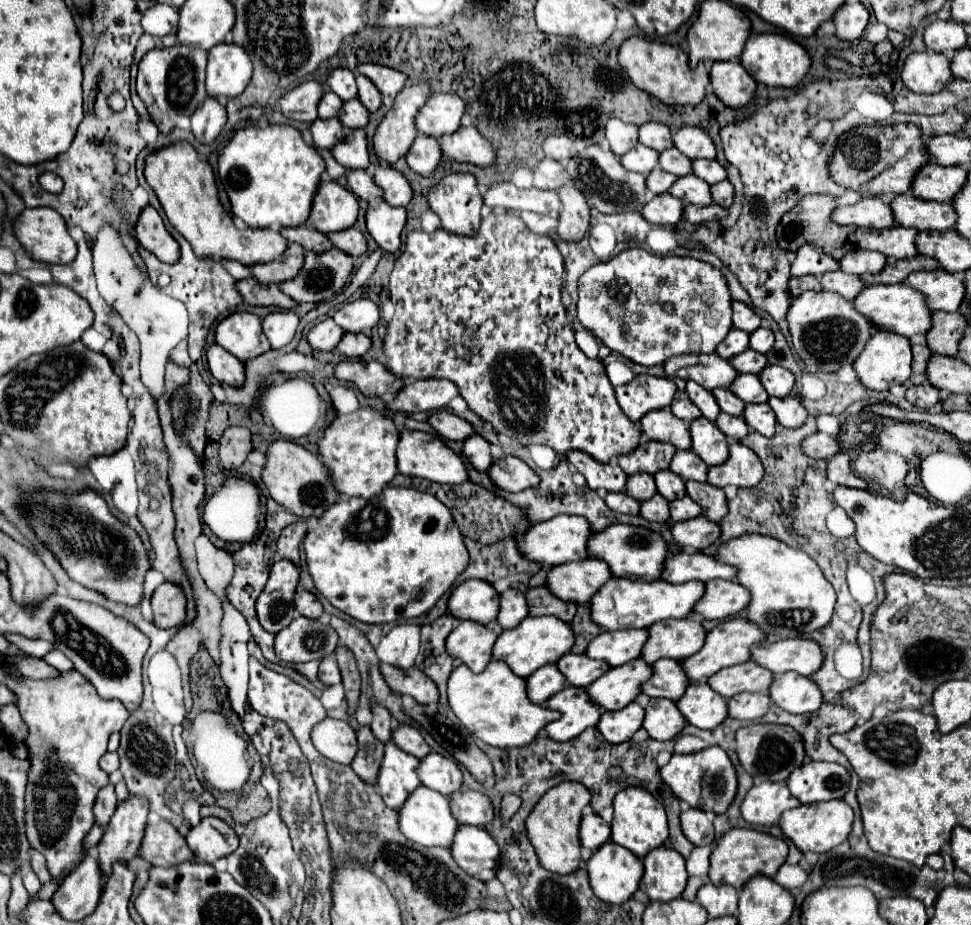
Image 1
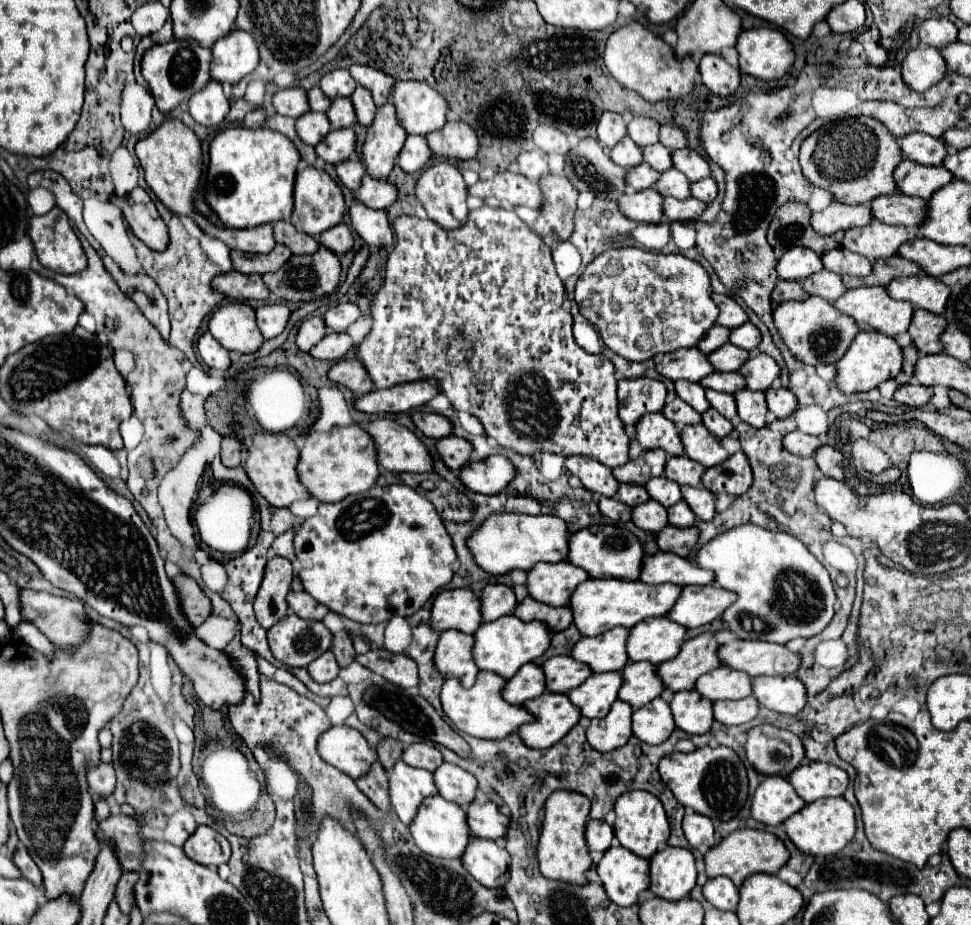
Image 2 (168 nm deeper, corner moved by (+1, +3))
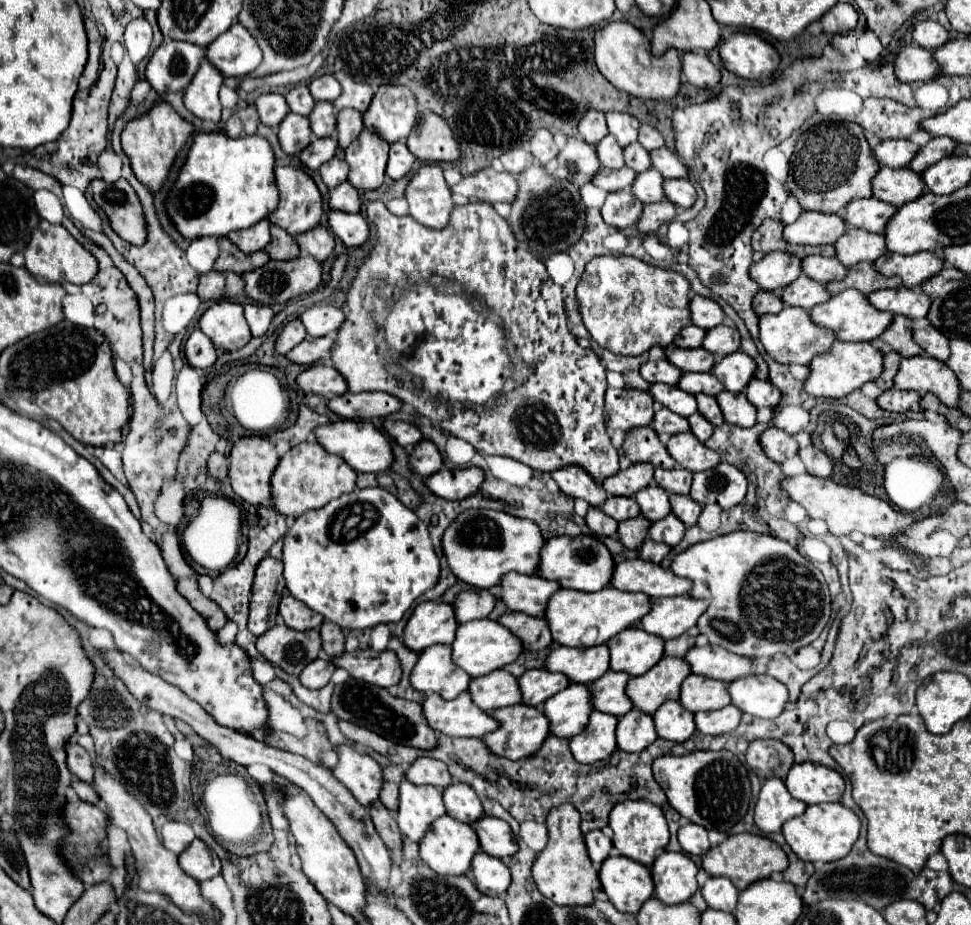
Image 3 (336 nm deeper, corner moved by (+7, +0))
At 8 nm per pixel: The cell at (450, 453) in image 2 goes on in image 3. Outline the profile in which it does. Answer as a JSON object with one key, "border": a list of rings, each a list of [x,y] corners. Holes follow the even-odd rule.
{"border":[[[421,440],[409,456],[409,466],[415,474],[429,478],[429,474],[443,466],[443,454],[431,440]]]}

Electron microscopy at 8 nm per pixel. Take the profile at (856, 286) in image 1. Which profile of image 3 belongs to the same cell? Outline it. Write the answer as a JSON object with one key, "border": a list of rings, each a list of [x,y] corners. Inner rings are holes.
{"border":[[[799,276],[795,282],[791,282],[783,292],[781,298],[785,304],[789,306],[799,306],[805,310],[811,310],[817,304],[823,304],[829,300],[829,292],[827,286],[821,282],[813,282],[811,278]]]}

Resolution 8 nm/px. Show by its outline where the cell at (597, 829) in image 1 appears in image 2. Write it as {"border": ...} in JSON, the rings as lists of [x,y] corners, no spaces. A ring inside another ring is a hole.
{"border":[[[589,819],[585,837],[587,837],[587,845],[589,845],[591,851],[605,853],[611,847],[611,843],[613,843],[613,827],[607,825],[605,821]]]}

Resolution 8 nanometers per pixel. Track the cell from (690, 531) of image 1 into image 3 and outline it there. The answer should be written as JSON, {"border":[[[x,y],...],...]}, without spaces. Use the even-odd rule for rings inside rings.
{"border":[[[647,538],[647,540],[643,542],[643,546],[641,546],[641,558],[659,564],[659,562],[669,554],[669,550],[671,550],[669,546],[659,544],[659,542],[653,542],[651,538]]]}

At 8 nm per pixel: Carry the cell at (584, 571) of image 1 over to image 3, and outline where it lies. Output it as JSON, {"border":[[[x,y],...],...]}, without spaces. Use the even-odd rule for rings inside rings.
{"border":[[[509,572],[501,580],[501,600],[509,610],[531,616],[545,616],[545,602],[559,590],[559,582],[545,580],[539,574]]]}

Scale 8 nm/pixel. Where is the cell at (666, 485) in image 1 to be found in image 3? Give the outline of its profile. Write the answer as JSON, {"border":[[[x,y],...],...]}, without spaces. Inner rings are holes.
{"border":[[[651,482],[647,488],[639,490],[635,494],[635,500],[641,508],[641,514],[645,518],[649,518],[651,522],[657,522],[657,520],[665,518],[671,512],[669,494],[665,490],[661,490],[661,486],[657,486],[655,482]]]}

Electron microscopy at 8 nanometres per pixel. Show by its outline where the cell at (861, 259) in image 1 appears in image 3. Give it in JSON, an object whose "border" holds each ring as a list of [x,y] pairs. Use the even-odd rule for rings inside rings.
{"border":[[[809,256],[803,260],[803,272],[805,276],[817,280],[817,282],[833,282],[841,280],[847,274],[847,268],[837,262],[837,258],[827,258],[827,256]]]}

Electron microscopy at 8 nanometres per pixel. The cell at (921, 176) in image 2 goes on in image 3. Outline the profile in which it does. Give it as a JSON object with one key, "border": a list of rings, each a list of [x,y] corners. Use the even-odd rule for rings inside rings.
{"border":[[[881,168],[873,178],[873,196],[889,202],[893,206],[903,206],[905,202],[919,198],[923,194],[925,182],[921,182],[919,172],[911,172],[909,168]]]}

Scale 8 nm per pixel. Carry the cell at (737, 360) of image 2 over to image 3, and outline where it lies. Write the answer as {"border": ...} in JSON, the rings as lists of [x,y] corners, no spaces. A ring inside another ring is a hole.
{"border":[[[695,348],[695,350],[665,350],[665,356],[679,366],[685,372],[711,372],[713,366],[717,364],[717,356],[709,354],[705,348]]]}

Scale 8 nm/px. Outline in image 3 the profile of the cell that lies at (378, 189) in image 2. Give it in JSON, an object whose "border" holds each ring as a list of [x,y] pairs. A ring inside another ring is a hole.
{"border":[[[343,182],[331,190],[329,206],[331,206],[331,210],[361,212],[361,192],[353,190],[353,186],[349,186],[349,182]]]}

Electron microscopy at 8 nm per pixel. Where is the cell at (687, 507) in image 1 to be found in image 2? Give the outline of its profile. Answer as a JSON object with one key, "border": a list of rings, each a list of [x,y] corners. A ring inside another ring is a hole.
{"border":[[[683,501],[669,507],[667,513],[669,513],[669,525],[673,525],[673,527],[693,527],[695,521],[697,521],[693,511]]]}

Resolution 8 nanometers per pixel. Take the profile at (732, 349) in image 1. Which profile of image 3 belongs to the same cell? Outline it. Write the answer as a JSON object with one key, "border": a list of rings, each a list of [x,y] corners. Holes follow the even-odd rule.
{"border":[[[689,324],[689,326],[685,326],[685,328],[681,330],[681,334],[677,336],[675,346],[679,346],[679,348],[699,348],[701,342],[703,342],[703,338],[705,338],[705,334],[707,334],[705,330]]]}

